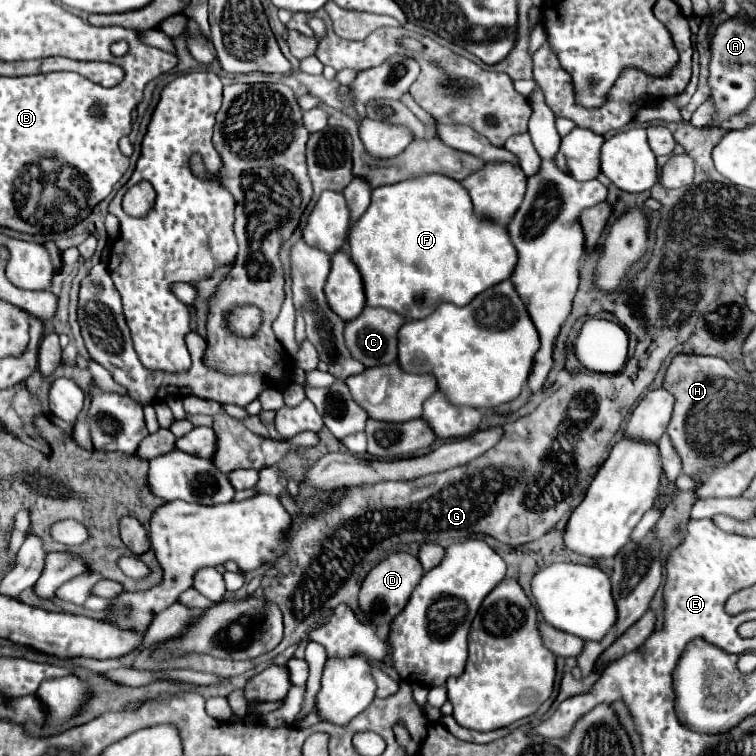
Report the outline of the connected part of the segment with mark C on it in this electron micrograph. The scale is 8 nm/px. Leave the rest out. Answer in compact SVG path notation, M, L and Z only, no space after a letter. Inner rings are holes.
M367 306L361 312L361 316L347 322L347 326L345 326L345 342L347 342L351 356L355 360L363 362L367 368L395 362L397 360L397 332L403 324L405 324L405 318L397 316L397 312L391 312L387 308Z

